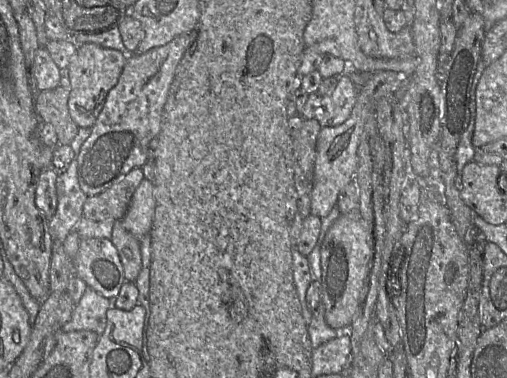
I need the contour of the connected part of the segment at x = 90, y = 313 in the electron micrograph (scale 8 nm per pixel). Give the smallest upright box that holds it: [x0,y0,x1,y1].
[60,286,113,336]

